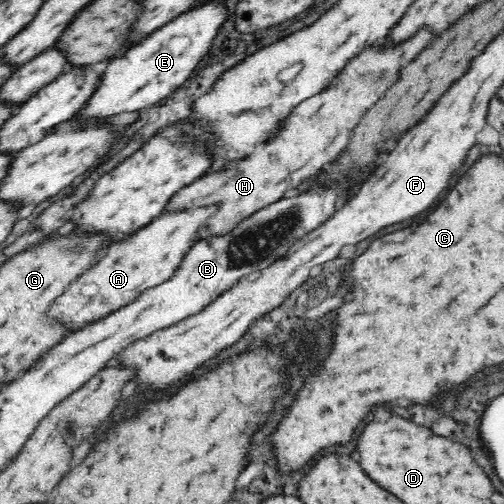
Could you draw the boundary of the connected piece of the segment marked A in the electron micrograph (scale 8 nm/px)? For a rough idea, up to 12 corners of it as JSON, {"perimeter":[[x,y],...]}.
{"perimeter":[[218,209],[165,210],[47,315],[69,334],[170,280]]}

